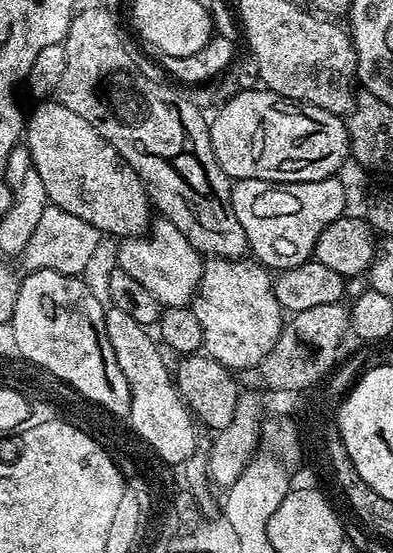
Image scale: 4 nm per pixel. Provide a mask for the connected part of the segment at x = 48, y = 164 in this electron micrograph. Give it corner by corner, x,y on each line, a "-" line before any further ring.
58,99
36,105
25,121
25,145
27,141
30,166
41,177
48,202
115,239
146,233
153,220
153,206
139,172
81,115
69,111

